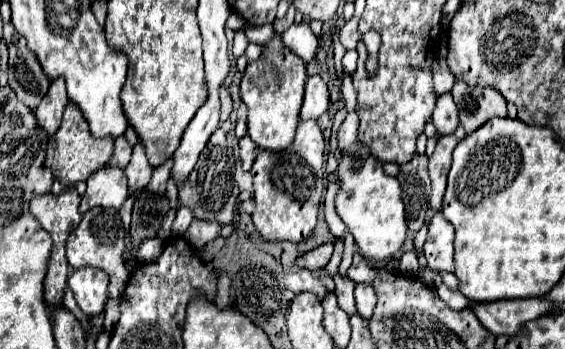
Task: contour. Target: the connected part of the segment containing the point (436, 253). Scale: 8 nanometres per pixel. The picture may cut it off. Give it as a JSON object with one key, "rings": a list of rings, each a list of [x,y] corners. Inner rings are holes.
{"rings":[[[436,211],[428,223],[424,255],[432,271],[454,273],[454,229],[448,225],[448,221],[444,221],[440,211]]]}

